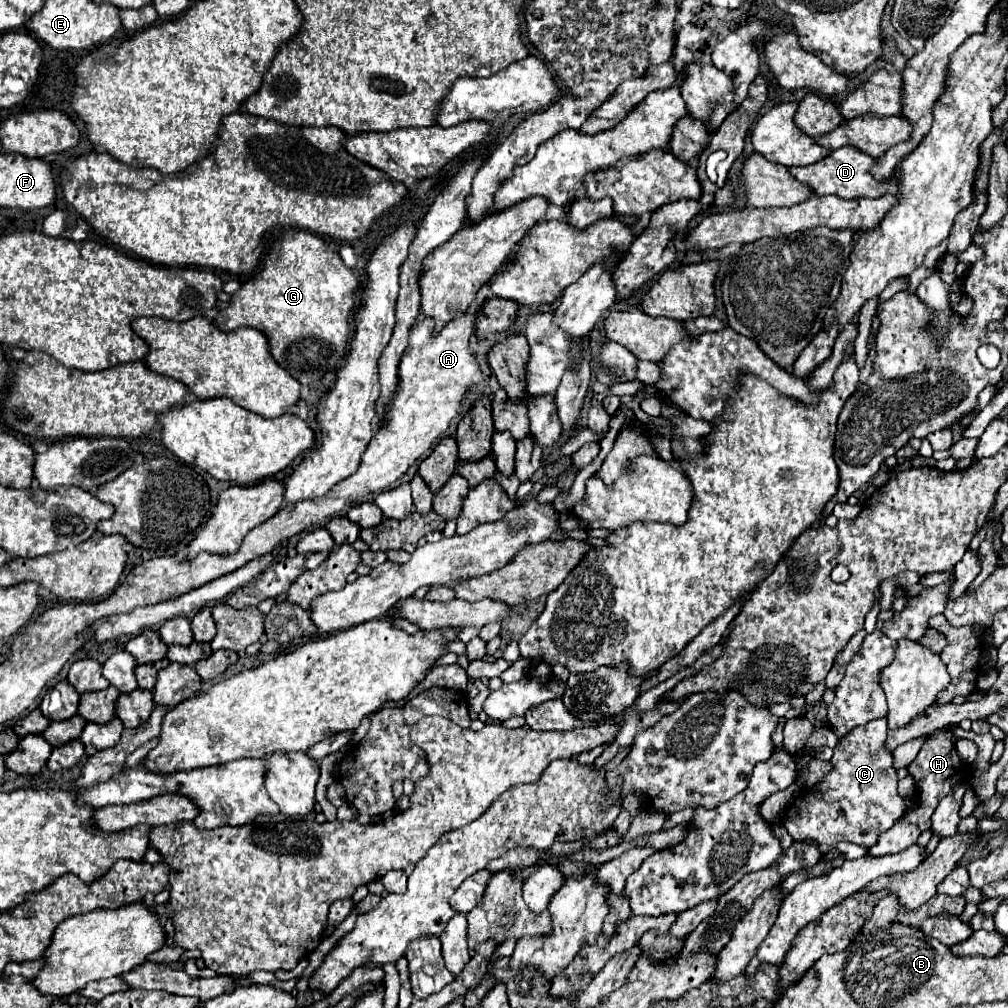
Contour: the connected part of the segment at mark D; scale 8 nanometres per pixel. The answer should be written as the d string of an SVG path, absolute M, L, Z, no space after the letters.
M841 147L837 151L831 151L825 159L821 159L819 163L815 165L805 165L805 167L793 167L791 173L807 183L813 193L817 195L839 195L839 197L845 197L845 199L857 199L857 197L883 197L885 193L889 193L893 187L899 185L899 179L897 179L897 169L893 171L893 175L889 175L889 179L875 179L871 175L871 169L873 165L877 163L875 157L871 155L865 155L863 151L859 151L857 147Z

